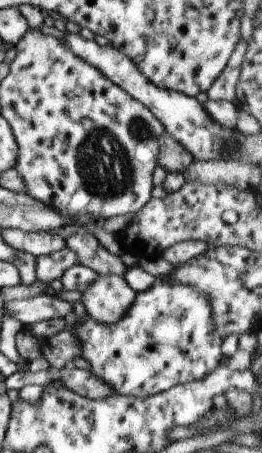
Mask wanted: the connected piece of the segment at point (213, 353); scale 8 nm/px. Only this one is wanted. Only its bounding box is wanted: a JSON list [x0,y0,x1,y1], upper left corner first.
[73,279,227,399]

